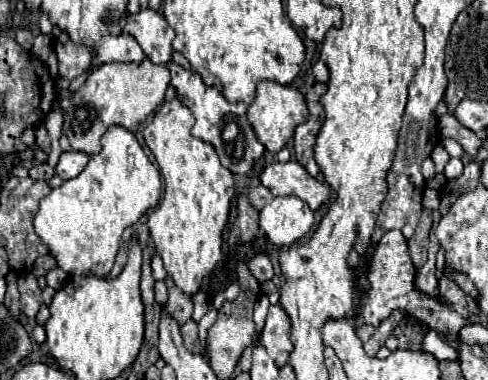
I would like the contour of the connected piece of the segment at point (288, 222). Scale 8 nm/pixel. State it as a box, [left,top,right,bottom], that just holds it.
[261,195,315,247]

